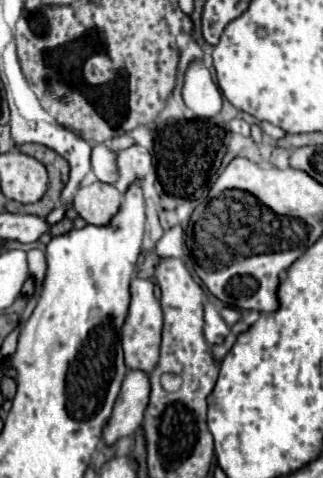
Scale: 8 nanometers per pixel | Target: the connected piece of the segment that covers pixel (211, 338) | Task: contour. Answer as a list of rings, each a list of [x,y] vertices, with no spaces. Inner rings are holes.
[[[206,303],[206,309],[204,309],[204,337],[206,337],[206,341],[210,345],[220,345],[228,333],[230,333],[230,327],[214,311],[214,307],[210,303]]]

